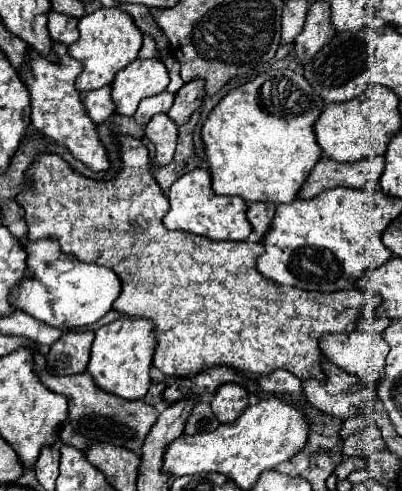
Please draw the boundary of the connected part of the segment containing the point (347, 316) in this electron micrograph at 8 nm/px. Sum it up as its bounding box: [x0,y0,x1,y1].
[18,137,380,381]

